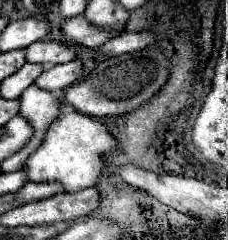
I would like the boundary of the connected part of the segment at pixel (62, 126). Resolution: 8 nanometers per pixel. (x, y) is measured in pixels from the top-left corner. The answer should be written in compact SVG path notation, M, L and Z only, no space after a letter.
M76 111L62 113L46 131L42 145L28 157L24 163L24 171L28 181L36 183L60 183L64 191L78 191L86 187L94 187L98 183L102 161L114 149L114 139L108 129L88 115L80 115Z

